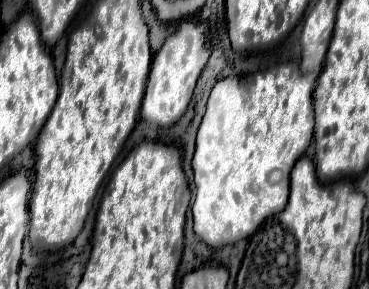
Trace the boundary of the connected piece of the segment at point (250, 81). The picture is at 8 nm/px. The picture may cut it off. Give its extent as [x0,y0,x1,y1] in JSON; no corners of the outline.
[192,61,318,247]

